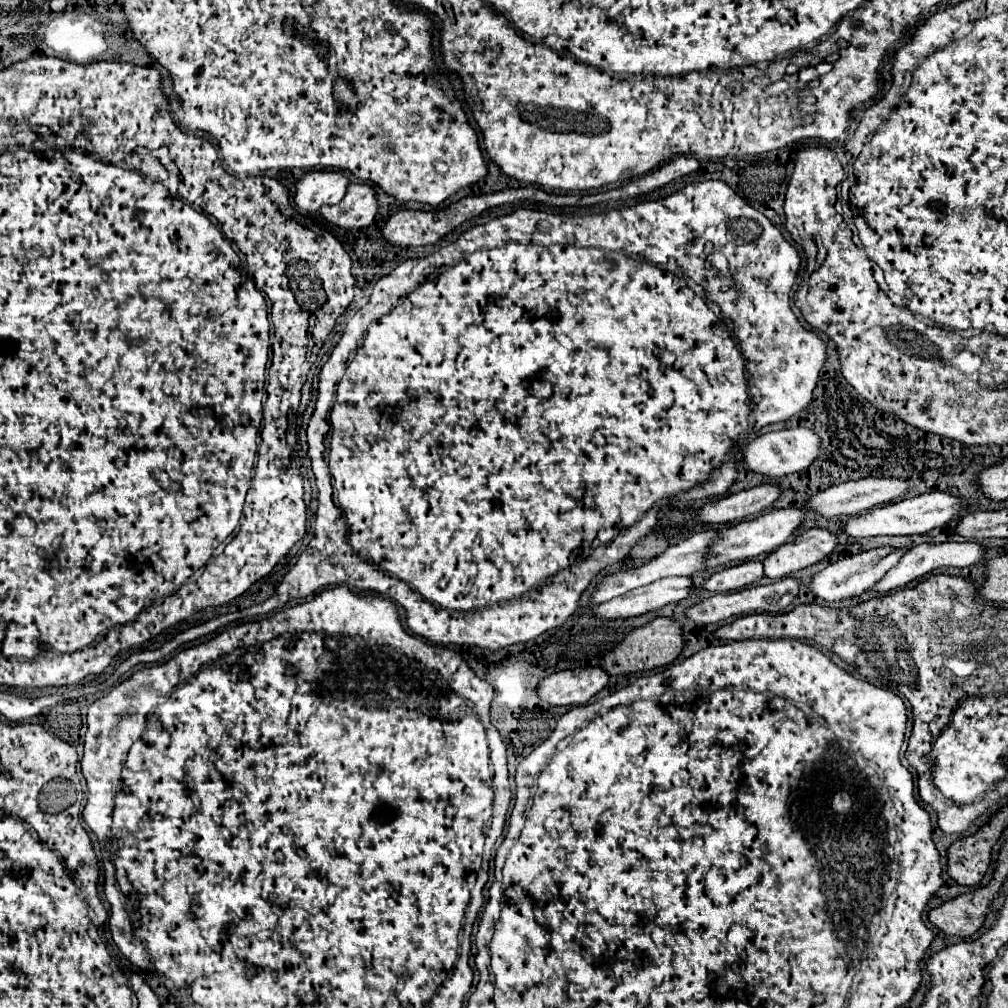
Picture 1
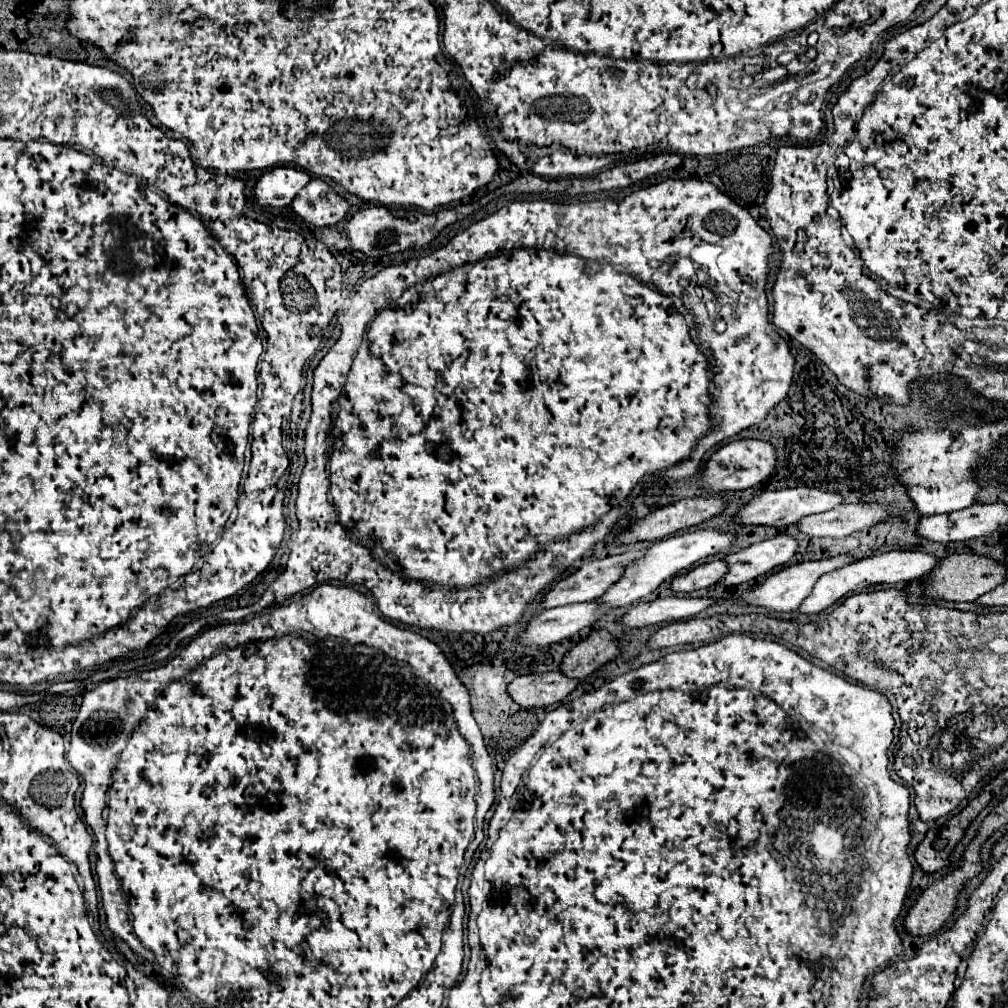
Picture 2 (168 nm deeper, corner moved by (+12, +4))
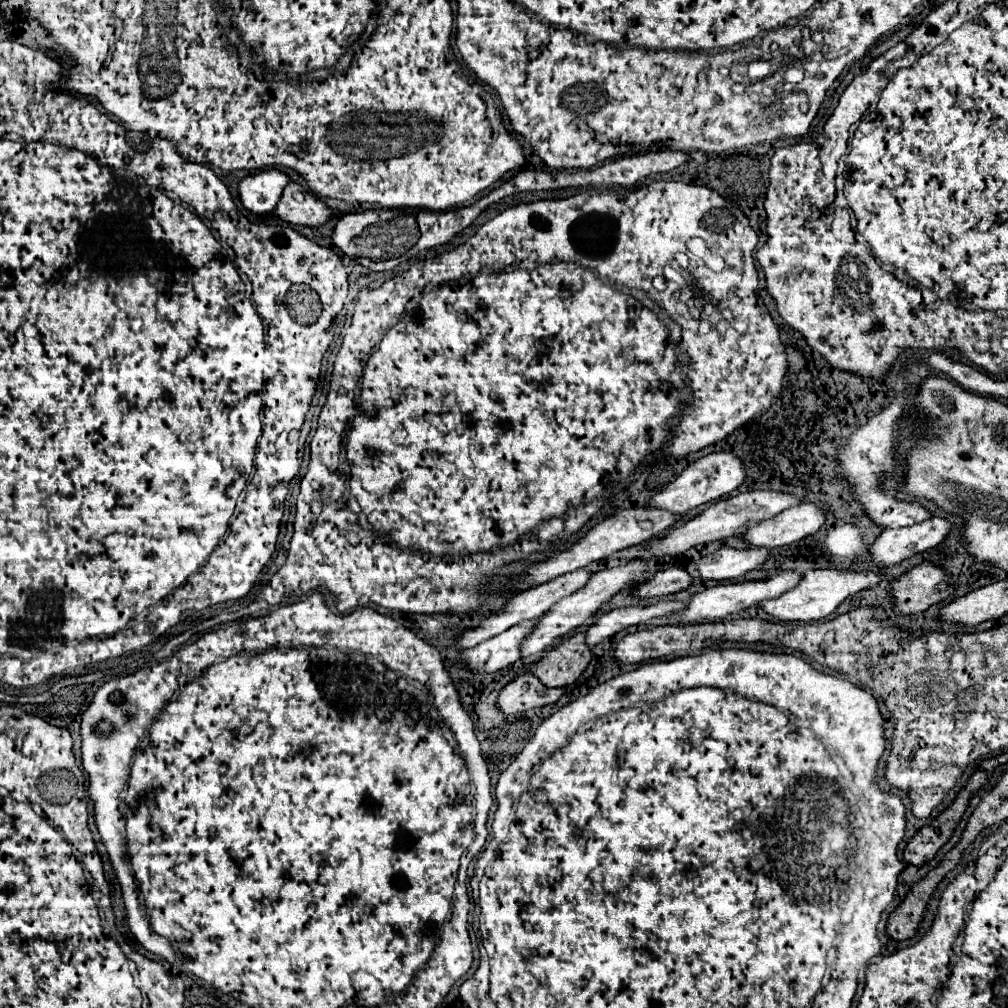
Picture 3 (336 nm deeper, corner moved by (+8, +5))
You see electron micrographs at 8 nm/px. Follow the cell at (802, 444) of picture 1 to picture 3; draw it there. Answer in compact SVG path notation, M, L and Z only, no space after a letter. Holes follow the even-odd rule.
M714 452L714 454L708 454L700 460L696 460L694 464L690 464L674 482L670 482L662 492L652 496L648 506L664 508L674 514L684 514L700 504L714 502L714 500L722 498L724 494L738 490L740 484L744 482L744 478L746 478L746 468L738 456L732 456L730 452Z

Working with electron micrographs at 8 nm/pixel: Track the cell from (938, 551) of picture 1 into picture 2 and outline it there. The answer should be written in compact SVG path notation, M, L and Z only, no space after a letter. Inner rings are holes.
M890 551L890 553L882 553L882 555L874 555L874 557L866 557L854 563L844 565L842 569L824 573L812 593L800 603L800 607L796 609L796 613L800 615L818 615L822 611L826 611L828 607L832 607L838 599L846 597L848 593L860 593L860 591L868 591L874 585L894 585L900 581L914 581L924 577L932 565L936 565L936 557L930 553L920 553L920 551Z

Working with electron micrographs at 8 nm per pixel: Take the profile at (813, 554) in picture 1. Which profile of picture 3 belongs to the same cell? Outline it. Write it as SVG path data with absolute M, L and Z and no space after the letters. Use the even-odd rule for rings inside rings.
M720 548L718 552L708 554L698 562L698 572L704 580L730 580L762 566L768 556L768 548Z

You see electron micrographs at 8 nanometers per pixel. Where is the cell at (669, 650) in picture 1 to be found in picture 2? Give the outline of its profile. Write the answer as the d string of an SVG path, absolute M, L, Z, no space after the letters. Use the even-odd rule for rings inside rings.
M604 629L592 631L586 639L576 643L562 659L560 671L572 679L584 679L604 663L612 661L620 649L618 641L612 635L606 635Z

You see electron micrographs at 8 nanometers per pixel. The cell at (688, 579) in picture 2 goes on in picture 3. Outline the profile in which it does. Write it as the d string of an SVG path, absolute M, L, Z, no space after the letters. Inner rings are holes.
M670 566L666 570L656 572L650 580L640 584L634 594L640 598L652 598L652 596L668 596L682 590L688 590L692 586L692 576L684 568Z

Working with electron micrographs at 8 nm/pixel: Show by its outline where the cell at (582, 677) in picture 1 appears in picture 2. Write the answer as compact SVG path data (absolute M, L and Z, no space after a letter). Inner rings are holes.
M560 671L548 673L530 673L516 677L508 685L508 695L524 709L548 707L562 701L576 689L578 681L564 677Z

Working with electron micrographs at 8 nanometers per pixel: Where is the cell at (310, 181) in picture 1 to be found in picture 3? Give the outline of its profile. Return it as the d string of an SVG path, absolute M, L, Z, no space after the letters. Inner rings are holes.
M270 168L258 174L246 176L238 186L238 194L240 194L242 204L254 214L272 214L276 204L280 202L284 188L290 182L292 180L288 174L276 168Z

